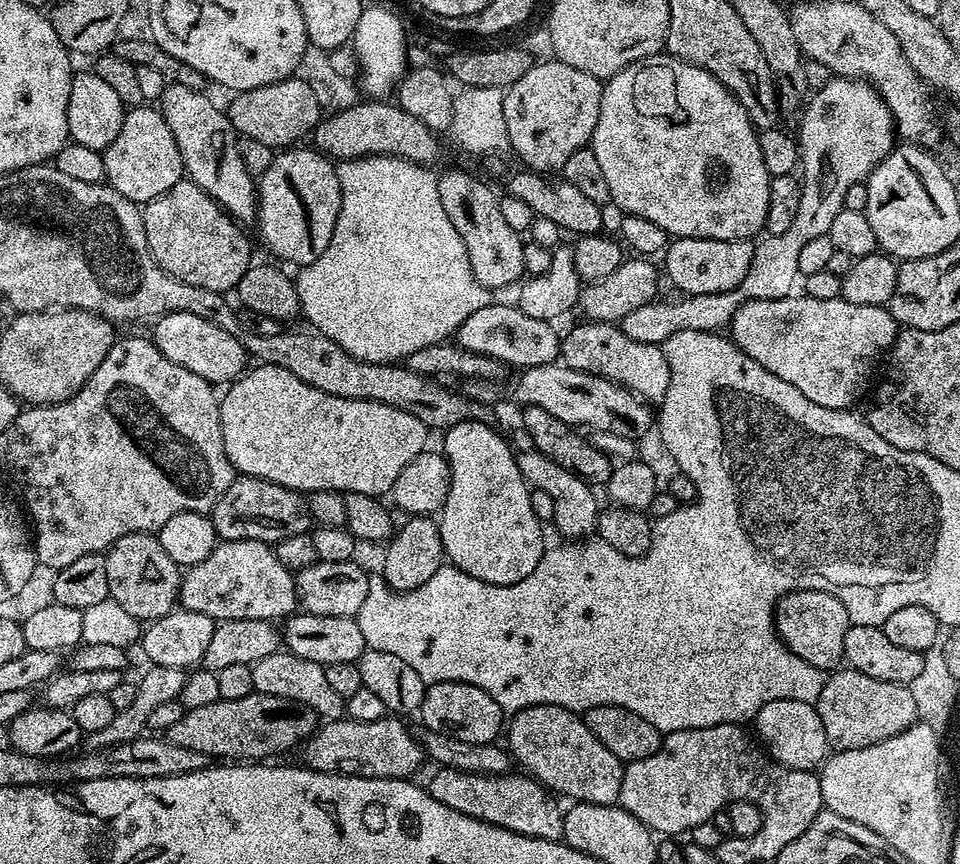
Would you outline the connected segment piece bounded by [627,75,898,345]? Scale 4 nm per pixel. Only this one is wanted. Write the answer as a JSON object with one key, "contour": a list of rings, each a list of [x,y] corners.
{"contour":[[[833,75],[821,88],[815,89],[807,97],[806,103],[799,113],[800,132],[798,143],[800,146],[799,167],[804,168],[802,175],[802,202],[798,206],[798,214],[794,223],[786,234],[765,235],[752,249],[750,270],[746,270],[746,278],[735,289],[715,292],[714,294],[698,294],[684,296],[676,302],[662,302],[655,300],[645,306],[638,306],[627,315],[627,321],[632,324],[632,332],[628,338],[636,342],[663,345],[670,334],[681,333],[682,330],[698,330],[699,332],[718,332],[731,325],[732,318],[742,302],[760,299],[786,299],[797,291],[798,281],[801,279],[798,270],[798,253],[810,238],[827,236],[834,218],[844,209],[844,199],[850,186],[865,183],[868,175],[882,162],[882,158],[890,155],[897,143],[896,126],[886,106],[886,102],[879,96],[867,80],[858,80],[851,76]]]}

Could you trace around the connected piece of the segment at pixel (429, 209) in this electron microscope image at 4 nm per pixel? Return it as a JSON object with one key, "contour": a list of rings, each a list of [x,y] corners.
{"contour":[[[360,156],[357,160],[342,160],[336,164],[338,182],[342,190],[342,206],[338,214],[338,222],[334,226],[334,234],[330,238],[330,246],[322,255],[295,273],[296,289],[300,299],[300,312],[309,320],[315,331],[321,332],[326,338],[338,342],[346,354],[358,358],[362,362],[375,364],[395,364],[407,361],[410,354],[422,350],[426,346],[443,344],[455,337],[456,331],[474,314],[474,310],[482,310],[490,302],[489,289],[483,288],[474,278],[474,270],[470,266],[470,258],[466,254],[466,246],[462,238],[458,238],[458,230],[454,230],[450,218],[446,218],[446,210],[442,208],[442,198],[438,196],[438,176],[431,167],[415,164],[397,156]]]}

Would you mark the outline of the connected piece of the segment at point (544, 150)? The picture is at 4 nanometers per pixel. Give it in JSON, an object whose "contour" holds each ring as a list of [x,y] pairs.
{"contour":[[[549,58],[545,64],[540,62],[533,63],[530,70],[526,70],[526,74],[522,74],[522,78],[518,78],[518,82],[514,82],[511,88],[504,92],[504,111],[502,113],[502,123],[506,134],[508,135],[508,142],[511,151],[516,151],[516,156],[521,160],[525,169],[533,172],[542,172],[545,174],[559,173],[566,166],[566,162],[570,159],[570,154],[574,154],[574,150],[582,150],[589,147],[592,143],[592,135],[594,134],[594,126],[598,126],[598,110],[600,109],[600,94],[602,91],[602,81],[596,76],[586,74],[586,70],[574,70],[574,66],[566,66],[555,58]]]}

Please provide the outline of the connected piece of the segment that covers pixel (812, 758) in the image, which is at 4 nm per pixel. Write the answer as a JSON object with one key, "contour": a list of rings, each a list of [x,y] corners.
{"contour":[[[793,700],[766,702],[766,706],[756,712],[755,724],[754,732],[759,743],[766,749],[768,756],[784,767],[811,772],[819,769],[829,755],[830,745],[826,730],[822,730],[822,718],[818,718],[815,707],[811,704]]]}

